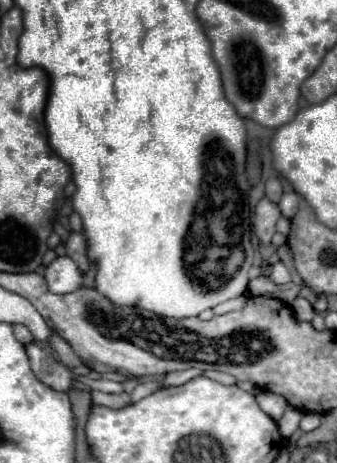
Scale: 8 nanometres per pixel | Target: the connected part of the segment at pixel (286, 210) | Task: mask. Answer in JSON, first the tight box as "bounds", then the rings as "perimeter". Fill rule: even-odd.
{"bounds":[279,191,299,219],"perimeter":[[[295,191],[285,193],[281,197],[281,201],[279,201],[279,209],[281,209],[283,217],[289,217],[291,219],[297,213],[297,207],[299,207],[299,195]]]}

